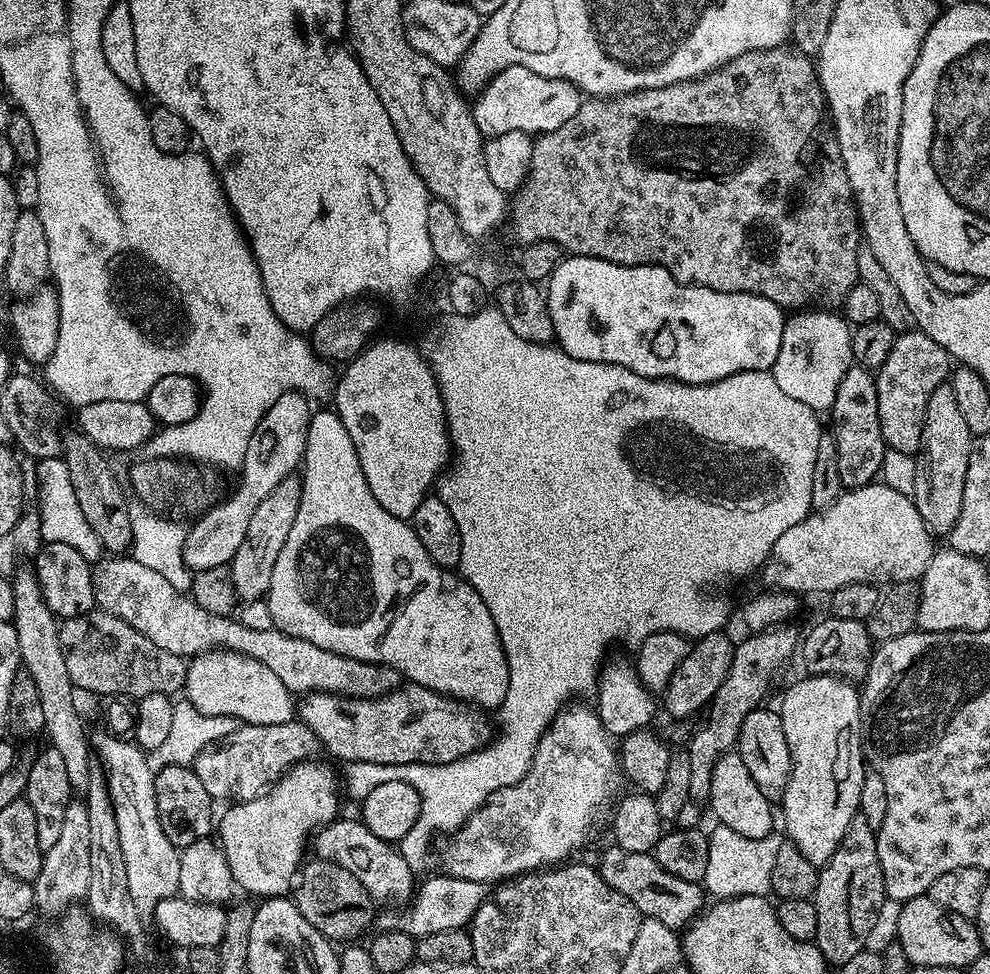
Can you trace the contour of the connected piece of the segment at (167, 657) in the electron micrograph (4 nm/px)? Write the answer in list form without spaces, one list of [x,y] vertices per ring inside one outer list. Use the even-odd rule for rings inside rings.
[[[93,610],[64,620],[60,624],[60,645],[66,658],[66,670],[81,693],[97,692],[105,698],[133,696],[136,702],[146,694],[172,696],[183,689],[188,673],[185,657],[154,646],[146,634],[138,634],[134,626],[109,612]]]

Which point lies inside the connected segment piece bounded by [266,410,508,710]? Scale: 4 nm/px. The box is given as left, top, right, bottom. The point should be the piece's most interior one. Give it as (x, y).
(353, 578)

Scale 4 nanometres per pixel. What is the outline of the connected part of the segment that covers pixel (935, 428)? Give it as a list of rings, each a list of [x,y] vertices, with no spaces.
[[[951,383],[940,384],[938,390],[930,394],[930,402],[926,402],[926,418],[920,451],[915,457],[916,477],[911,494],[918,514],[922,514],[922,522],[926,522],[929,532],[937,537],[947,537],[958,522],[958,514],[962,514],[962,489],[966,486],[966,466],[970,466],[973,439],[972,431],[962,418],[962,410],[958,410]]]

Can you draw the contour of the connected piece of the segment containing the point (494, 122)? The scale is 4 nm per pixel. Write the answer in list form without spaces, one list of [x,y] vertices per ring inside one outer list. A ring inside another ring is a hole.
[[[510,66],[496,73],[480,89],[475,100],[471,105],[474,122],[482,135],[491,138],[511,132],[543,134],[558,130],[558,126],[570,122],[570,118],[578,114],[582,93],[569,80],[546,78],[542,74],[534,74],[534,70],[526,70],[526,66]]]

